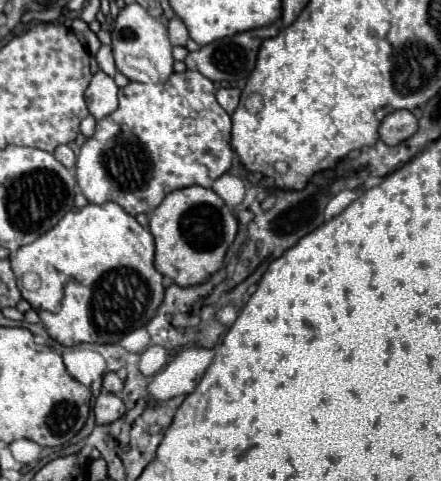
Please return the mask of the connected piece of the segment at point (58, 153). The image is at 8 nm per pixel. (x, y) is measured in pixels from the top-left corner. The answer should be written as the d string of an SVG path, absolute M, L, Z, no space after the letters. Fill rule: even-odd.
M58 146L58 148L54 150L54 158L56 158L58 162L62 162L66 168L74 168L74 164L76 164L76 156L74 156L74 152L70 150L70 146Z

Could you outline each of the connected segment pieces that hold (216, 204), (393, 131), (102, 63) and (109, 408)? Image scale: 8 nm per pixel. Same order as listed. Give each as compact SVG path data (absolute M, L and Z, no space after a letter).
M190 186L170 192L150 216L150 232L156 242L154 268L186 288L208 282L214 272L222 268L222 260L236 238L238 220L226 202L212 190Z
M396 110L380 122L380 140L388 146L396 146L410 138L418 130L418 122L410 110Z
M100 46L100 50L98 50L98 54L96 54L96 62L98 62L98 68L104 72L104 74L108 74L108 76L116 76L116 66L112 64L114 62L114 58L112 58L112 54L110 54L110 46Z
M102 390L102 394L96 398L94 414L96 414L98 424L112 424L112 422L120 420L124 416L124 412L126 412L126 408L118 394Z

